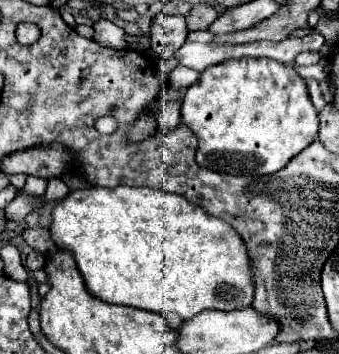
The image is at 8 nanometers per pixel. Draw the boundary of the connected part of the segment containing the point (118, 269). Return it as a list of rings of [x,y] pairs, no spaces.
[[[150,187],[78,189],[54,207],[50,231],[58,247],[74,253],[88,291],[106,303],[120,303],[156,313],[174,311],[182,319],[192,319],[204,309],[232,311],[252,305],[254,275],[242,237],[232,225],[220,217],[208,215],[182,195]]]

